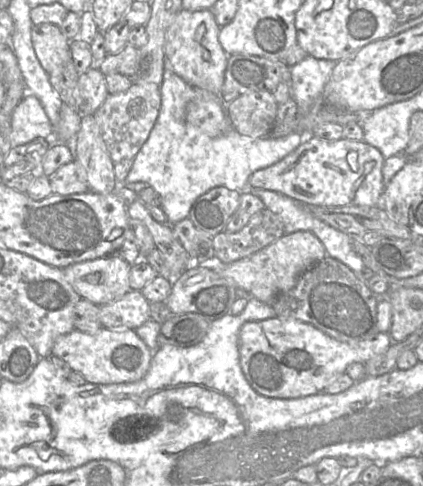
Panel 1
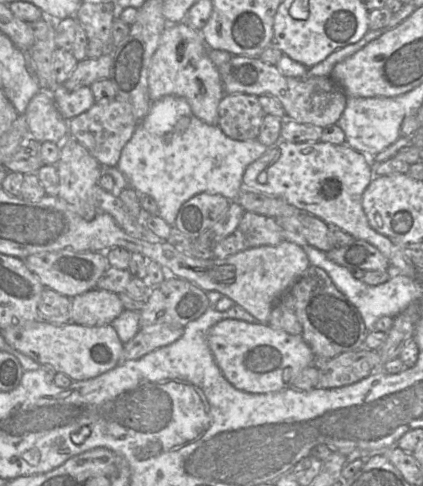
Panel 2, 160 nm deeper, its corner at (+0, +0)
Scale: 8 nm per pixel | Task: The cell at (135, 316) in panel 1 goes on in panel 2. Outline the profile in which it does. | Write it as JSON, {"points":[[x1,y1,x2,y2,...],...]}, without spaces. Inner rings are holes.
{"points":[[95,288,71,298,70,323,88,327,108,325,123,310,116,293]]}

